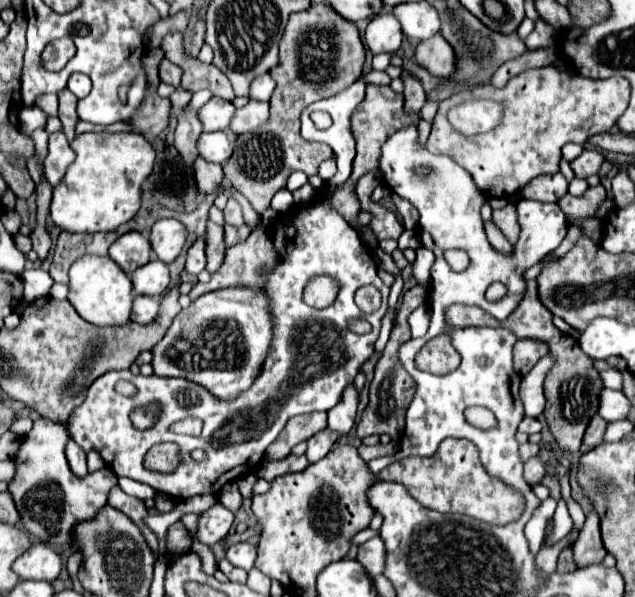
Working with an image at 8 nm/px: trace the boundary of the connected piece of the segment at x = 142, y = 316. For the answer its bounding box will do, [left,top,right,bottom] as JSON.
[130,297,160,325]

